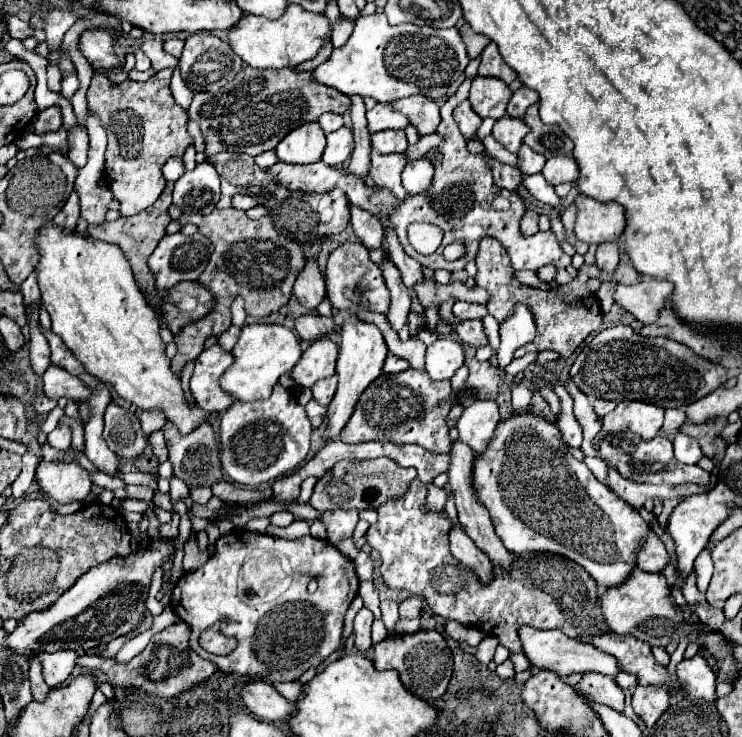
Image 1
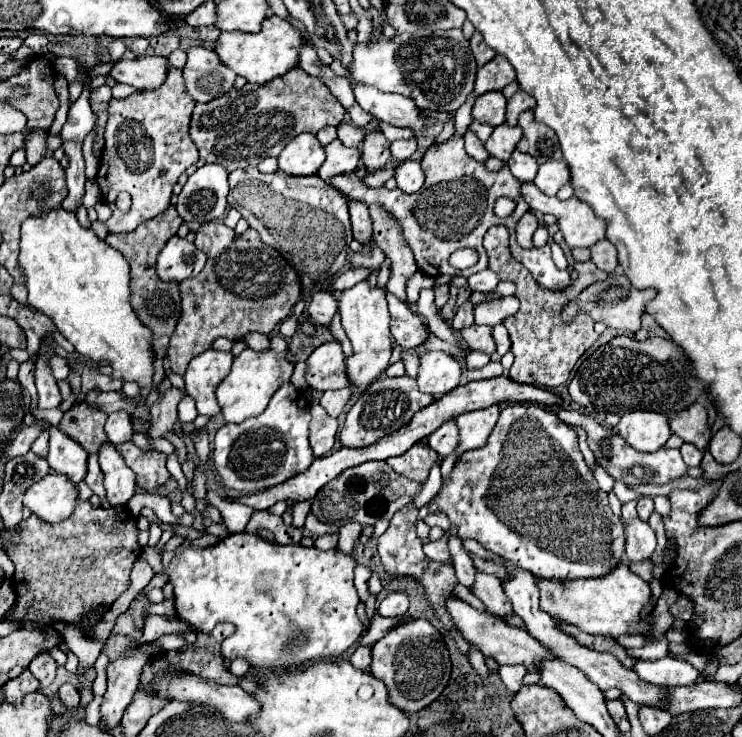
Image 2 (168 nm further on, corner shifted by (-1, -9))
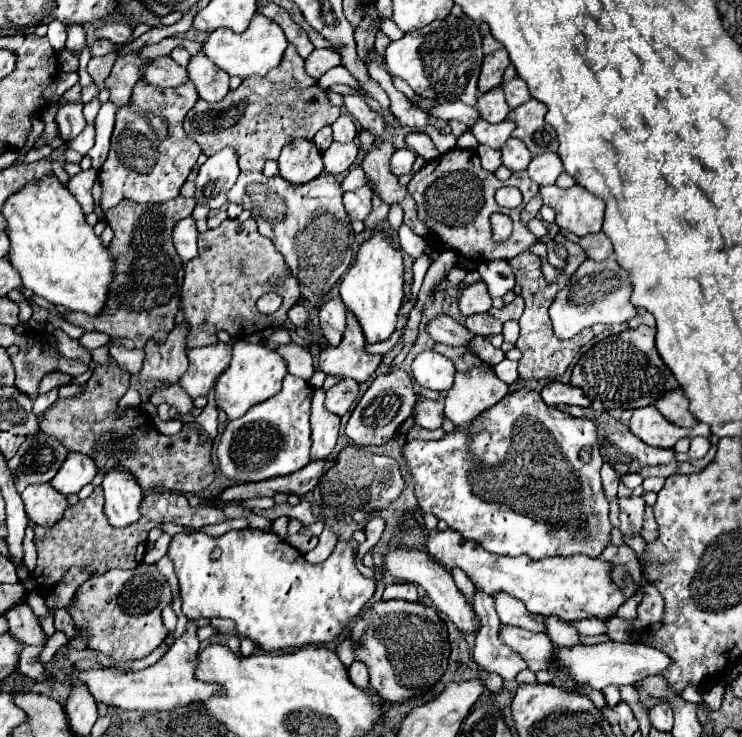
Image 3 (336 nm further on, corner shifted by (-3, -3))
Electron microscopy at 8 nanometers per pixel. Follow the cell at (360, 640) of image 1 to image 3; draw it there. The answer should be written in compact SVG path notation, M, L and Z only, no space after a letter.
M354 661L354 663L350 665L348 673L350 673L350 679L354 681L354 685L358 685L358 687L362 687L362 689L368 689L368 687L370 687L370 685L368 685L368 669L366 669L366 665L364 665L362 661Z

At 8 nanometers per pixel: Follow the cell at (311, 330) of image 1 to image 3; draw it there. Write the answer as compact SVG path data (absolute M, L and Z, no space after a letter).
M296 303L290 311L288 311L288 319L294 323L294 327L300 327L300 329L306 329L310 325L310 313L304 305Z

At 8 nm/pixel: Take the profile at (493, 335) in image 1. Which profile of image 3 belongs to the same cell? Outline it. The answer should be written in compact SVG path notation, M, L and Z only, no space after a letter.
M506 321L502 335L504 335L504 341L506 343L512 343L514 345L516 339L518 339L518 321Z

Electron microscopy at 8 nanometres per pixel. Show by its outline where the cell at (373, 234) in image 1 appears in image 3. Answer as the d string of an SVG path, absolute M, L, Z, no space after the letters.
M368 185L344 193L344 207L352 221L364 221L372 209L372 189Z

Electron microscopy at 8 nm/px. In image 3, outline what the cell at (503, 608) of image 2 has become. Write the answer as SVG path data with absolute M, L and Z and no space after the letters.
M498 593L498 597L494 597L494 603L496 603L496 613L504 625L516 625L534 633L544 631L544 621L540 617L534 617L532 613L526 613L522 601L514 601L514 597Z

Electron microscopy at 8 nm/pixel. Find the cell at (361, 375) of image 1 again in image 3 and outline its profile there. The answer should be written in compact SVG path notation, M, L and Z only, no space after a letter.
M374 233L358 251L356 263L348 269L340 283L340 297L346 303L348 311L352 311L362 327L362 333L366 337L366 343L380 343L390 339L390 335L396 329L398 321L398 309L402 305L404 293L404 267L402 267L402 255L398 249L394 249L390 237L384 233Z

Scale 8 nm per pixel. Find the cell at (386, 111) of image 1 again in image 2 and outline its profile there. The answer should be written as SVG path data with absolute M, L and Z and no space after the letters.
M340 123L338 127L338 139L346 145L346 147L358 147L358 141L364 139L366 129L358 129L356 125L348 125L348 123Z

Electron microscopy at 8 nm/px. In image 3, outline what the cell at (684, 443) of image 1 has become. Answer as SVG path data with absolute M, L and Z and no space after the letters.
M692 437L690 439L690 459L702 459L710 449L710 441L706 437Z

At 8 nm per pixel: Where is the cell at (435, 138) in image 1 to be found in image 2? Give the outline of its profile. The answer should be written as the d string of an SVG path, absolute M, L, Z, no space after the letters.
M392 159L384 169L376 171L376 173L368 173L362 181L364 181L368 187L382 187L382 185L394 175L394 169L396 169L396 165L394 165L394 159Z

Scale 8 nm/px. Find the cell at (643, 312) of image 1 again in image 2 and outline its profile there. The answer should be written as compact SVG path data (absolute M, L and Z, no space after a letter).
M616 273L604 281L596 281L592 285L588 285L574 301L566 303L562 309L562 319L564 323L570 323L576 313L586 313L590 315L594 321L604 323L606 327L614 327L614 329L622 329L622 331L638 331L640 329L640 317L644 313L644 303L648 299L652 299L656 293L654 289L644 289L638 291L630 285L628 277L624 273Z

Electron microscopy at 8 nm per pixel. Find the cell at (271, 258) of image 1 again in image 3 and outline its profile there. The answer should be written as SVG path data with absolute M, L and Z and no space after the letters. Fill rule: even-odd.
M238 219L222 221L220 227L198 235L198 249L198 257L188 261L184 267L184 285L180 299L180 309L188 325L186 351L214 345L220 331L228 331L232 337L244 339L252 333L262 333L286 321L286 313L300 299L298 281L290 275L288 265L276 251L274 243L258 233L254 219L248 219L244 223ZM270 291L282 297L282 305L274 315L262 315L256 311L256 299Z

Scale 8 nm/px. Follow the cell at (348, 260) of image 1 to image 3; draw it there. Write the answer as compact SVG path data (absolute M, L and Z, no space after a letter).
M436 315L434 319L430 319L426 331L436 343L444 343L444 345L466 345L474 337L466 327L458 325L448 315Z

